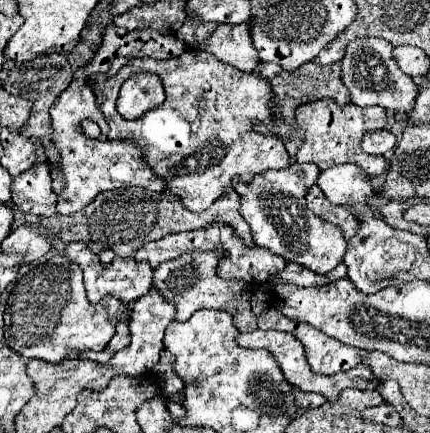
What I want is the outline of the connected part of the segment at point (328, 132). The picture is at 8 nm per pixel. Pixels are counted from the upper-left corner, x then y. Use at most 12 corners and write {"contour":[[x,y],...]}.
{"contour":[[300,105],[304,143],[298,163],[318,169],[354,163],[368,177],[388,169],[384,155],[360,147],[384,129],[382,107]]}

